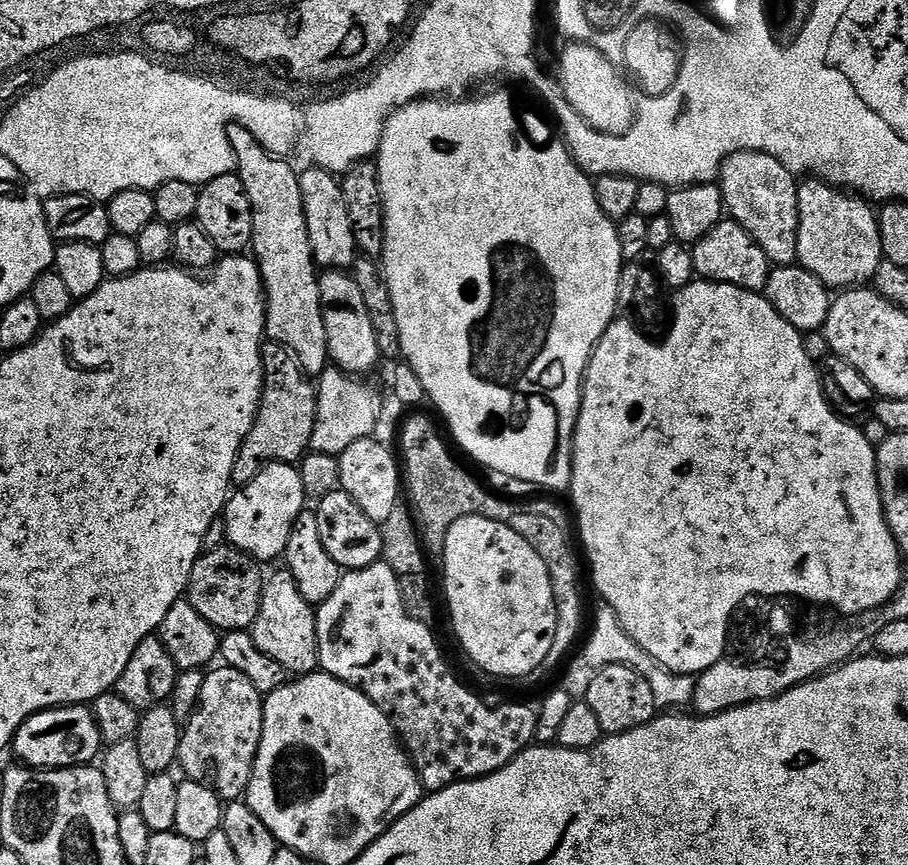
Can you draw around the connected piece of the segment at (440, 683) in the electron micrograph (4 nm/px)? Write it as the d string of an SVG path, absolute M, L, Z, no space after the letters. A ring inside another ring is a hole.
M383 562L371 564L365 568L354 568L345 571L338 582L338 590L326 598L324 604L316 608L316 629L318 630L318 654L320 655L320 668L327 672L328 675L354 686L359 692L364 692L370 698L372 704L377 704L386 715L388 720L396 730L396 735L400 737L401 745L408 754L416 773L420 776L420 783L424 785L425 793L440 792L443 788L449 788L462 780L480 779L500 768L504 768L519 753L529 747L535 739L537 730L537 718L539 713L534 709L522 704L506 704L492 708L471 692L470 689L464 688L459 678L448 669L448 664L440 653L440 648L436 645L436 636L432 633L433 629L427 624L418 622L406 614L406 606L402 606L402 590L400 589L400 577L396 571L388 564Z

